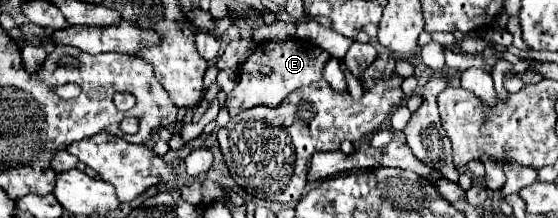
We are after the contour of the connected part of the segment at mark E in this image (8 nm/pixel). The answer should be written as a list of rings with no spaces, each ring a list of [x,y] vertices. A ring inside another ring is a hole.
[[[302,39],[268,41],[268,43],[258,45],[254,49],[254,53],[246,59],[246,63],[240,67],[242,73],[240,73],[238,85],[226,97],[226,107],[230,111],[230,117],[236,117],[244,109],[250,109],[256,105],[278,107],[298,87],[320,81],[322,69],[328,59],[330,59],[330,53],[326,49],[320,49],[316,45],[308,45],[308,41],[302,41]],[[264,67],[272,69],[272,73],[264,73],[262,71]]]

